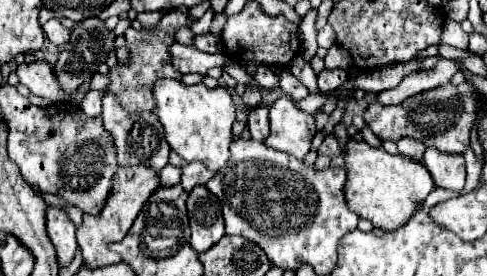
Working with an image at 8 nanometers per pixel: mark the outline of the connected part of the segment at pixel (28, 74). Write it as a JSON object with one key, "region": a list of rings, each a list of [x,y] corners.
{"region":[[[37,60],[33,64],[25,64],[25,62],[19,64],[17,76],[19,76],[21,84],[25,84],[31,90],[31,94],[35,94],[35,96],[43,96],[51,102],[69,100],[69,96],[65,96],[59,90],[57,80],[53,78],[53,68],[45,60]]]}

